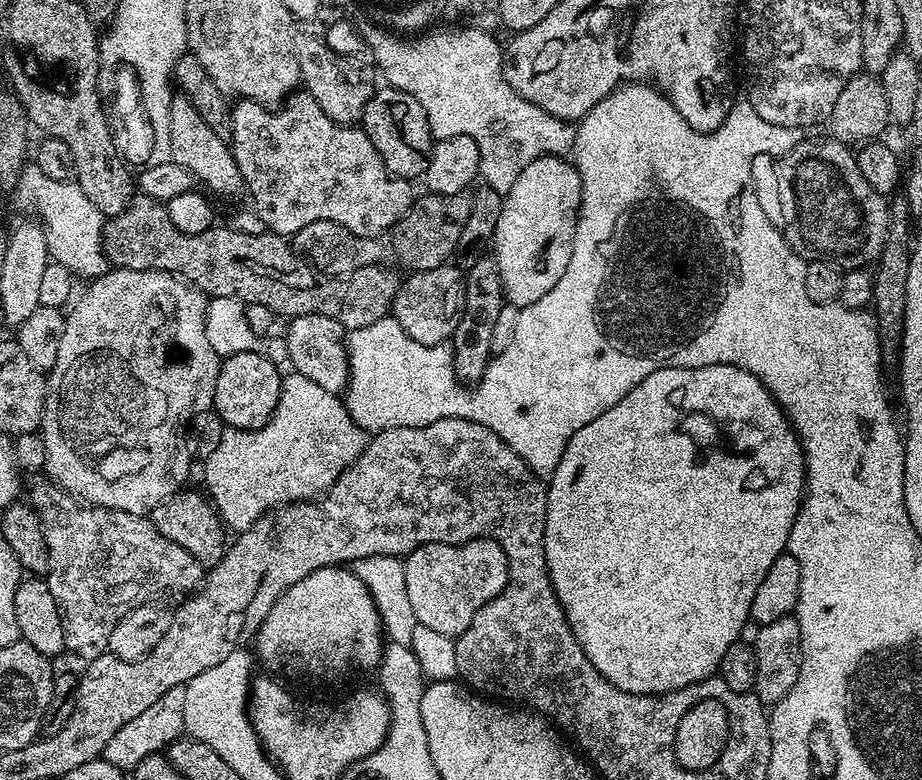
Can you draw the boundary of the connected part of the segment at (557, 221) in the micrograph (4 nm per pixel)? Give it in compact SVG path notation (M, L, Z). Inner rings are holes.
M540 154L533 161L531 168L518 174L518 182L503 193L504 205L498 218L496 235L494 237L494 259L502 274L504 295L510 301L513 309L519 310L530 306L542 298L566 274L566 265L570 262L570 254L574 246L576 233L576 217L580 211L580 173L576 171L575 163L564 161L560 154Z

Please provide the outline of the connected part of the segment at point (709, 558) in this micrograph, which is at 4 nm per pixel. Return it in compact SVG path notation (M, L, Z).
M715 364L714 366L702 366L701 368L663 368L654 370L638 386L634 386L621 400L614 402L606 414L598 414L594 422L586 422L582 430L578 430L570 438L570 442L564 447L562 458L558 466L552 470L550 479L547 481L548 505L546 506L546 530L544 531L544 549L546 550L546 562L548 563L548 573L552 579L552 585L556 591L558 602L562 606L564 616L568 620L570 630L576 635L577 642L582 646L586 658L590 658L592 665L596 667L604 677L614 686L626 690L632 694L646 694L647 696L660 696L663 692L673 692L679 688L690 686L694 682L702 682L708 679L719 669L722 662L722 654L730 650L730 646L735 640L741 639L740 631L750 620L750 602L754 602L754 594L758 591L758 586L762 586L762 578L766 578L770 565L774 563L774 558L785 555L792 523L796 521L796 516L804 503L806 495L806 469L804 467L804 445L800 442L800 437L792 429L792 423L788 421L788 415L780 407L780 403L772 397L772 393L759 378L752 372L740 368L736 364Z

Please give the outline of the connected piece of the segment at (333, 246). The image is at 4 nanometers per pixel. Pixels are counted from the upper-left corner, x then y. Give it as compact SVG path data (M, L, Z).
M467 191L441 196L423 195L417 195L408 213L380 236L359 236L338 222L319 220L310 222L310 226L302 226L302 230L291 237L290 243L312 267L331 276L345 276L354 270L362 270L362 266L375 264L402 264L412 272L434 270L456 256L462 226L466 226L466 218L470 218L472 198Z

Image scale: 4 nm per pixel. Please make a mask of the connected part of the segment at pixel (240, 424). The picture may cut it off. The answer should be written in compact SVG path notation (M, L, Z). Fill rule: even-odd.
M259 351L229 355L221 363L216 379L216 393L212 399L215 412L229 428L242 428L245 432L262 428L278 406L281 383L281 369L271 364Z

